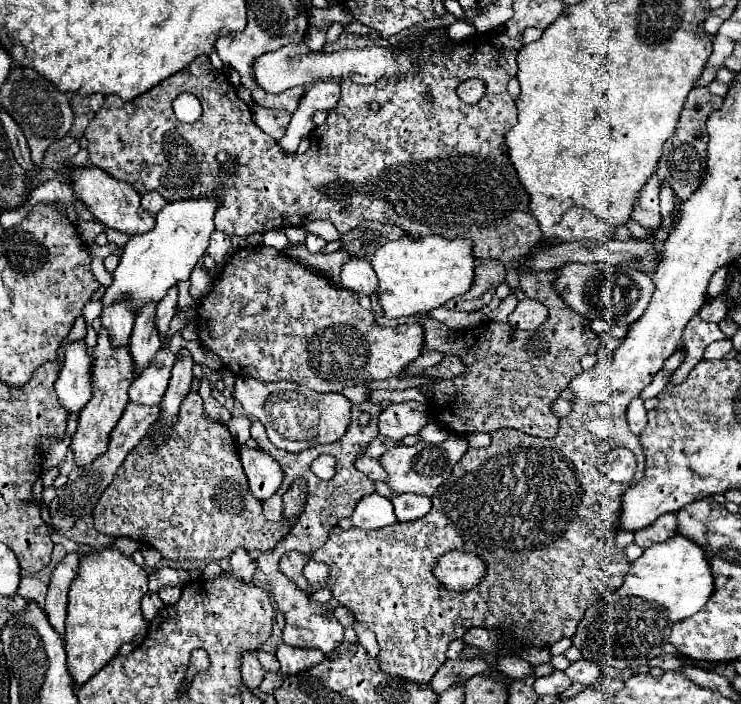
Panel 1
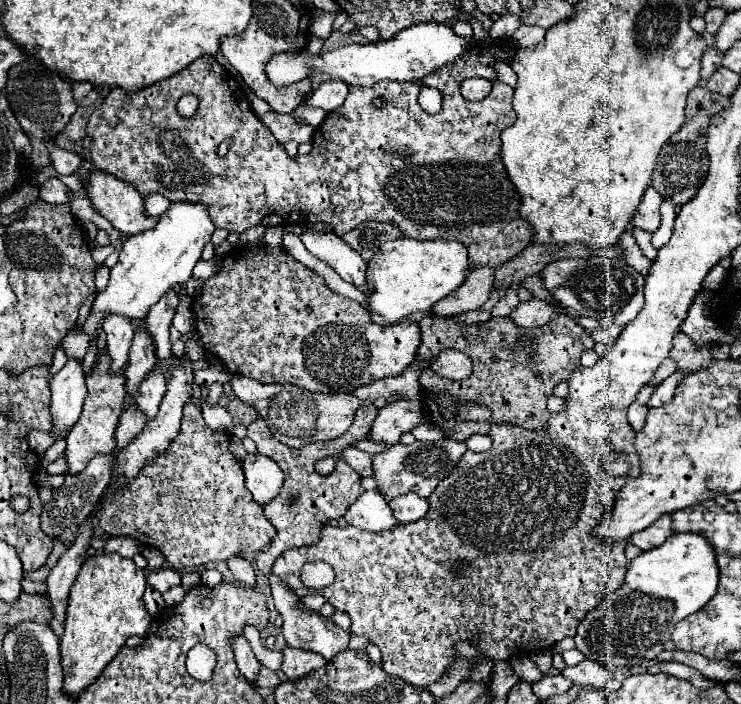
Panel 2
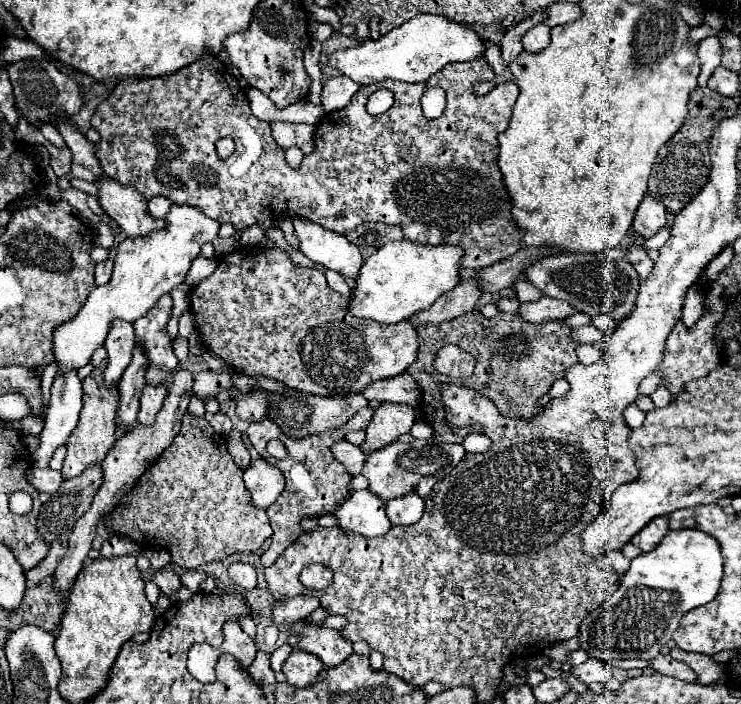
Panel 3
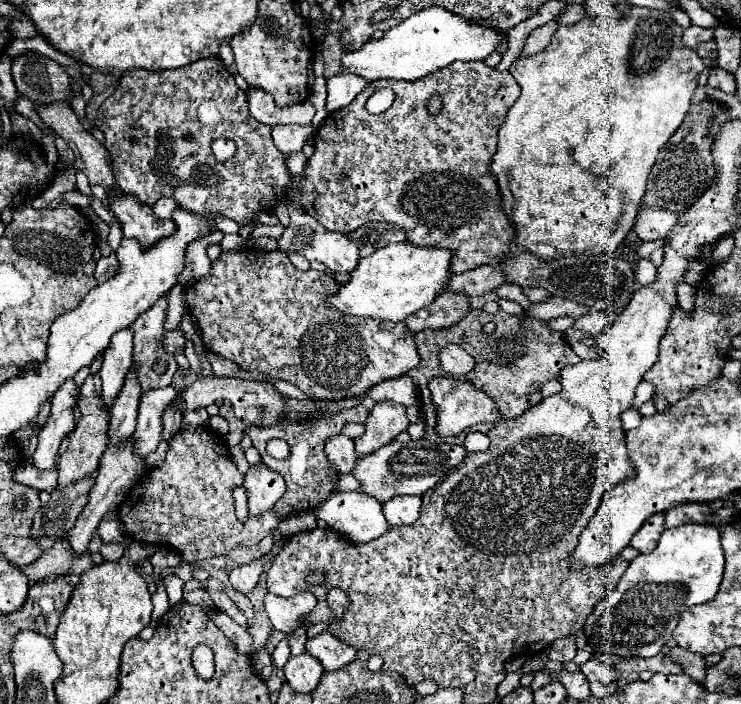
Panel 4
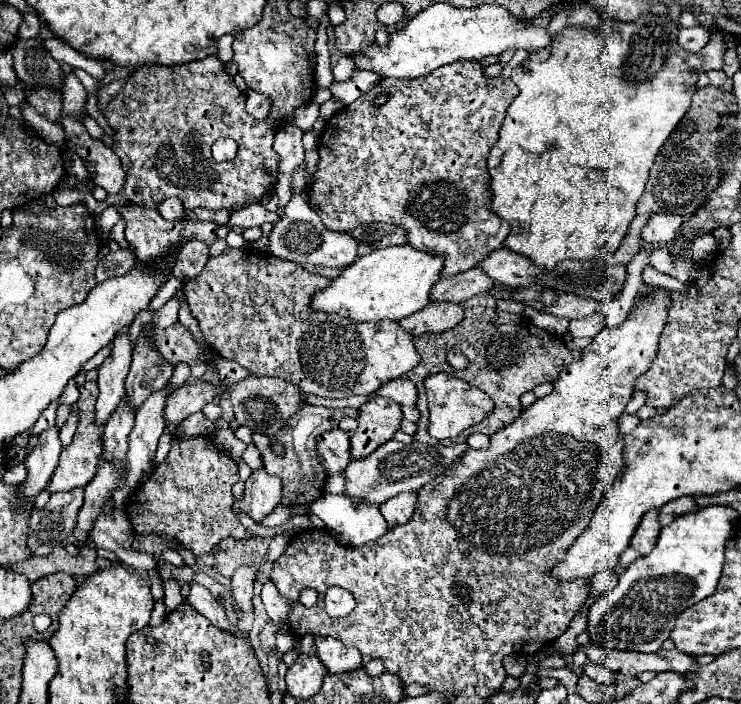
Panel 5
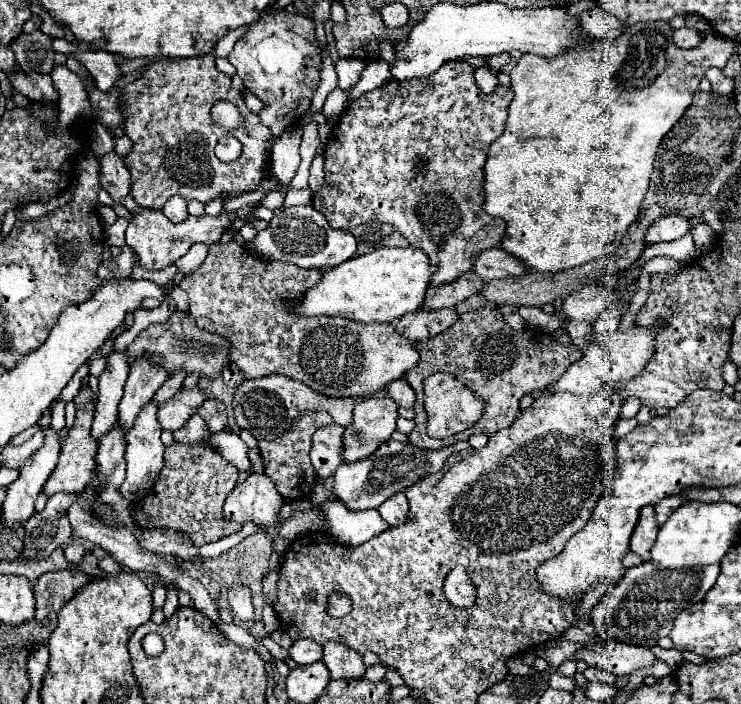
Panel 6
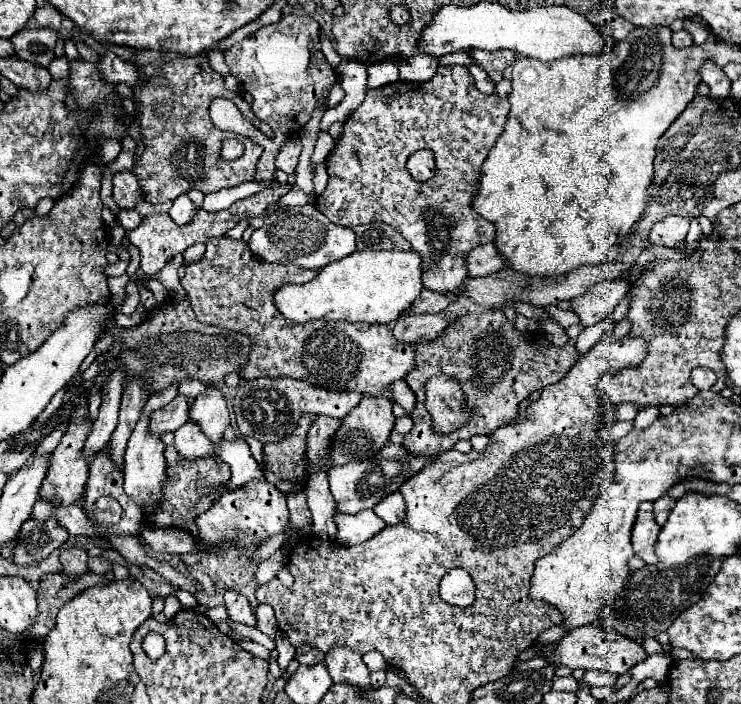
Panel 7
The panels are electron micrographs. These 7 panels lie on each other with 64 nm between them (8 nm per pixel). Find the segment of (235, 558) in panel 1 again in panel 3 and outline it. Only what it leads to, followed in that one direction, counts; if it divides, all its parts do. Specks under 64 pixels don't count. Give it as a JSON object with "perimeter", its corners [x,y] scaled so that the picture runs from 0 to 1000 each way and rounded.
{"perimeter":[[[316,798],[316,801],[310,801],[308,815],[324,835],[345,835],[345,810],[340,801]]]}

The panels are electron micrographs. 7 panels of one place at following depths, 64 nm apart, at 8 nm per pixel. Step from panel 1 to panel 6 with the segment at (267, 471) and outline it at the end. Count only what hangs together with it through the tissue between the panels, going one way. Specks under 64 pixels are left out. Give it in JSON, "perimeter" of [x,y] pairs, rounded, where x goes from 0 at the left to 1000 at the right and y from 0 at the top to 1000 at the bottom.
{"perimeter":[[[340,670],[332,685],[321,688],[302,716],[302,733],[308,739],[332,741],[340,739],[348,747],[367,753],[375,747],[372,733],[383,716],[383,707],[372,696],[370,685],[359,673]]]}

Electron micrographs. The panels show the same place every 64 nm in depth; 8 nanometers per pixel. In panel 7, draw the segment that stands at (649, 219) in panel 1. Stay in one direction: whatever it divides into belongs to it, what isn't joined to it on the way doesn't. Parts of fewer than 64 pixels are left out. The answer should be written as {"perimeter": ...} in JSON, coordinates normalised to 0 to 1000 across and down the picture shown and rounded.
{"perimeter":[[[901,307],[891,315],[885,315],[874,332],[874,341],[880,347],[899,347],[899,349],[912,349],[918,344],[923,344],[923,335],[931,324],[931,313],[928,310],[918,310],[918,307]]]}

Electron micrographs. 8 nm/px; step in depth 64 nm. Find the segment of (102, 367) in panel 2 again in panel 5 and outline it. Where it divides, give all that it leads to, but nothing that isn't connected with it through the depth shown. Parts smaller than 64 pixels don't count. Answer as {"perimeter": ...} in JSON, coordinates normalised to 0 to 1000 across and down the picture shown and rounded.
{"perimeter":[[[113,543],[113,548],[108,548],[105,554],[108,554],[108,565],[105,565],[103,577],[105,577],[108,599],[105,599],[103,616],[97,622],[97,631],[92,636],[86,636],[81,645],[78,665],[76,665],[76,670],[65,688],[67,699],[84,699],[84,696],[97,696],[103,690],[116,690],[119,682],[124,682],[124,676],[130,673],[135,651],[138,651],[138,605],[130,602],[130,594],[127,594],[132,545],[130,543]]]}

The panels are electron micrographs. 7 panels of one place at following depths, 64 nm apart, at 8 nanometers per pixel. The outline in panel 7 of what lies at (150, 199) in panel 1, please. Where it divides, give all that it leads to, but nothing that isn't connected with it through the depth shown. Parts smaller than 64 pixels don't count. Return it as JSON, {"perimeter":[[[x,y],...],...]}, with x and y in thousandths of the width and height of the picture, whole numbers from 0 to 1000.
{"perimeter":[[[243,276],[243,278],[232,287],[232,293],[229,293],[229,298],[227,298],[229,310],[232,310],[238,318],[254,318],[254,313],[259,313],[259,307],[262,307],[265,301],[267,301],[267,298],[262,295],[262,290],[256,287],[256,281],[254,281],[251,276]]]}

